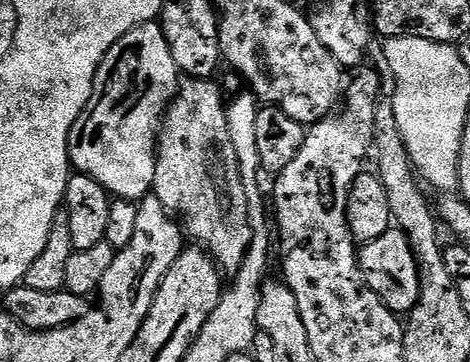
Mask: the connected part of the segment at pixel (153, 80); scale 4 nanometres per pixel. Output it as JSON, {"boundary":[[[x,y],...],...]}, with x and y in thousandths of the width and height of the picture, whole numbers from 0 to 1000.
{"boundary":[[[326,61],[321,66],[296,66],[285,83],[270,88],[236,138],[221,152],[221,169],[213,174],[213,188],[204,196],[204,224],[196,240],[196,268],[187,285],[185,298],[166,326],[166,337],[153,354],[153,365],[145,373],[145,439],[151,461],[164,478],[200,492],[221,517],[232,536],[257,552],[279,552],[296,558],[326,528],[326,508],[330,503],[330,464],[334,442],[334,401],[336,378],[343,365],[343,340],[351,323],[360,290],[377,260],[379,229],[379,191],[370,160],[362,149],[362,127],[349,102],[349,83],[338,64]]]}

